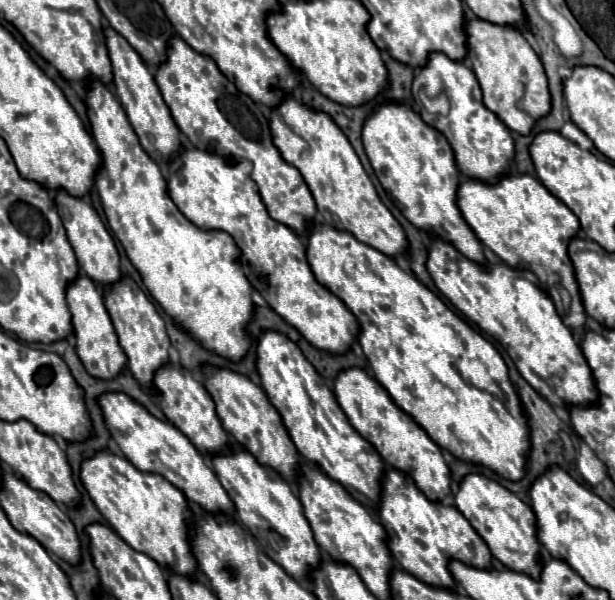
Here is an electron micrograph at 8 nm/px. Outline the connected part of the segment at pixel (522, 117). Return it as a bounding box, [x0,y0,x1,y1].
[464,19,550,135]

